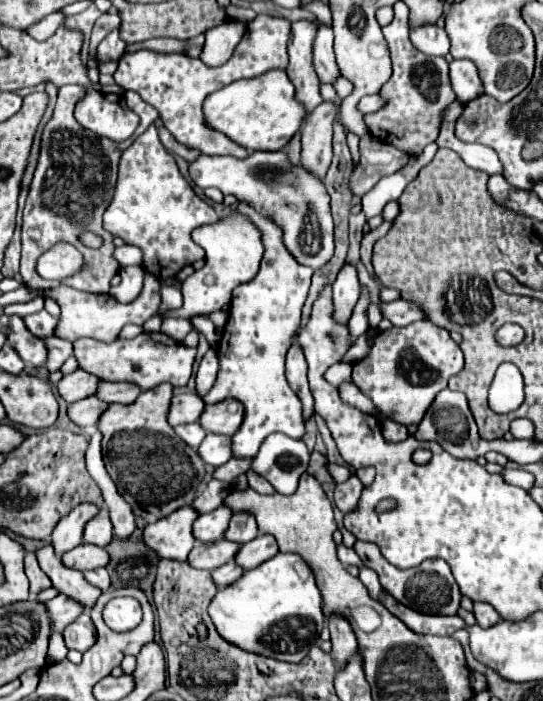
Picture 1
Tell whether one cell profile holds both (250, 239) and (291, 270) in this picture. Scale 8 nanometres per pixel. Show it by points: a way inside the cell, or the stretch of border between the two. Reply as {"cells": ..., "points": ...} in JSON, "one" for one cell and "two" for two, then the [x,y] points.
{"cells":"two","points":[[243,283],[248,283],[257,276],[261,259],[264,255],[264,244],[261,241],[261,232],[249,219],[245,216],[232,216],[230,214]]}

